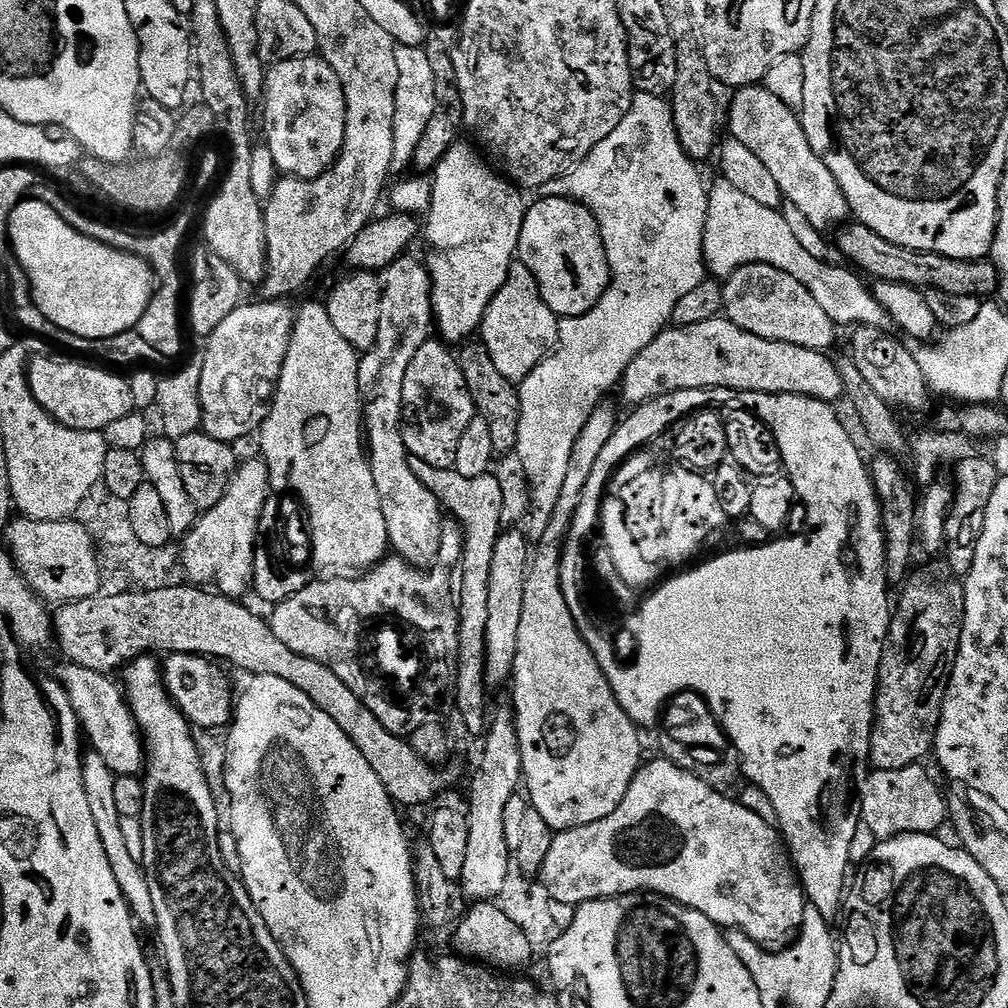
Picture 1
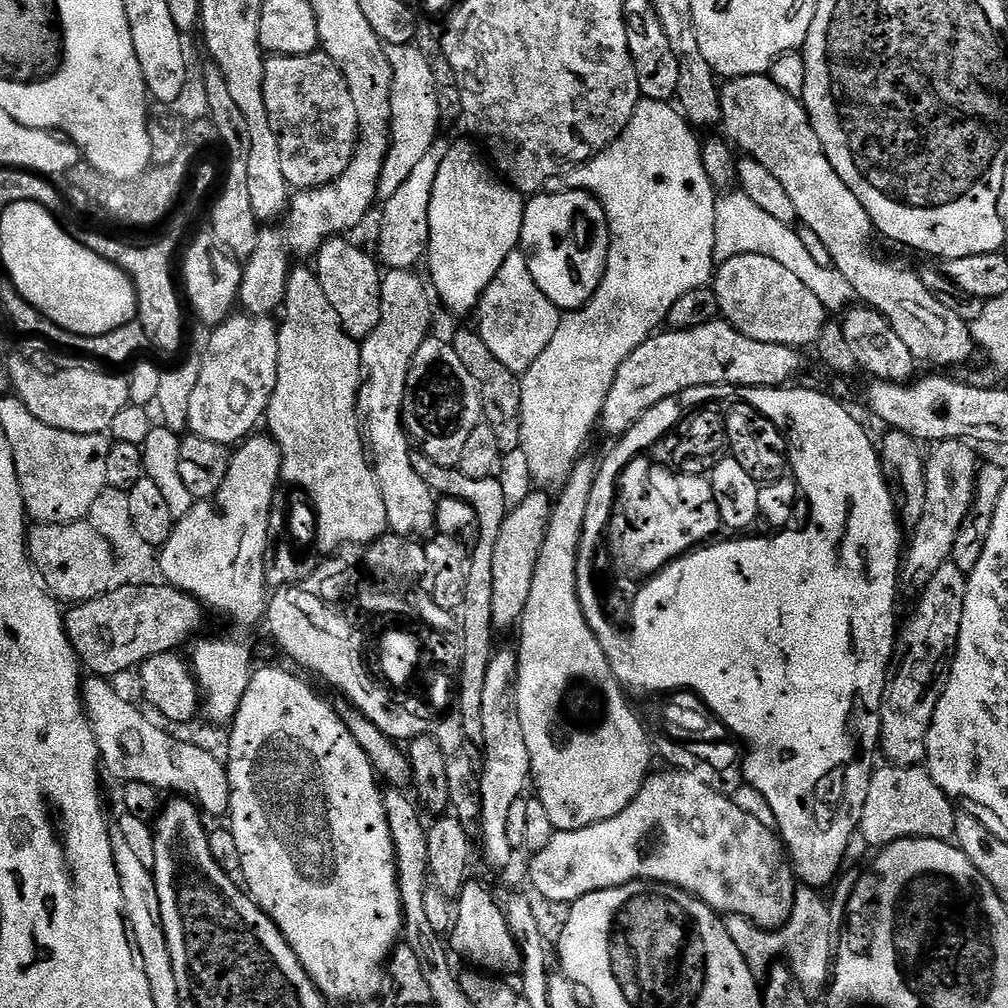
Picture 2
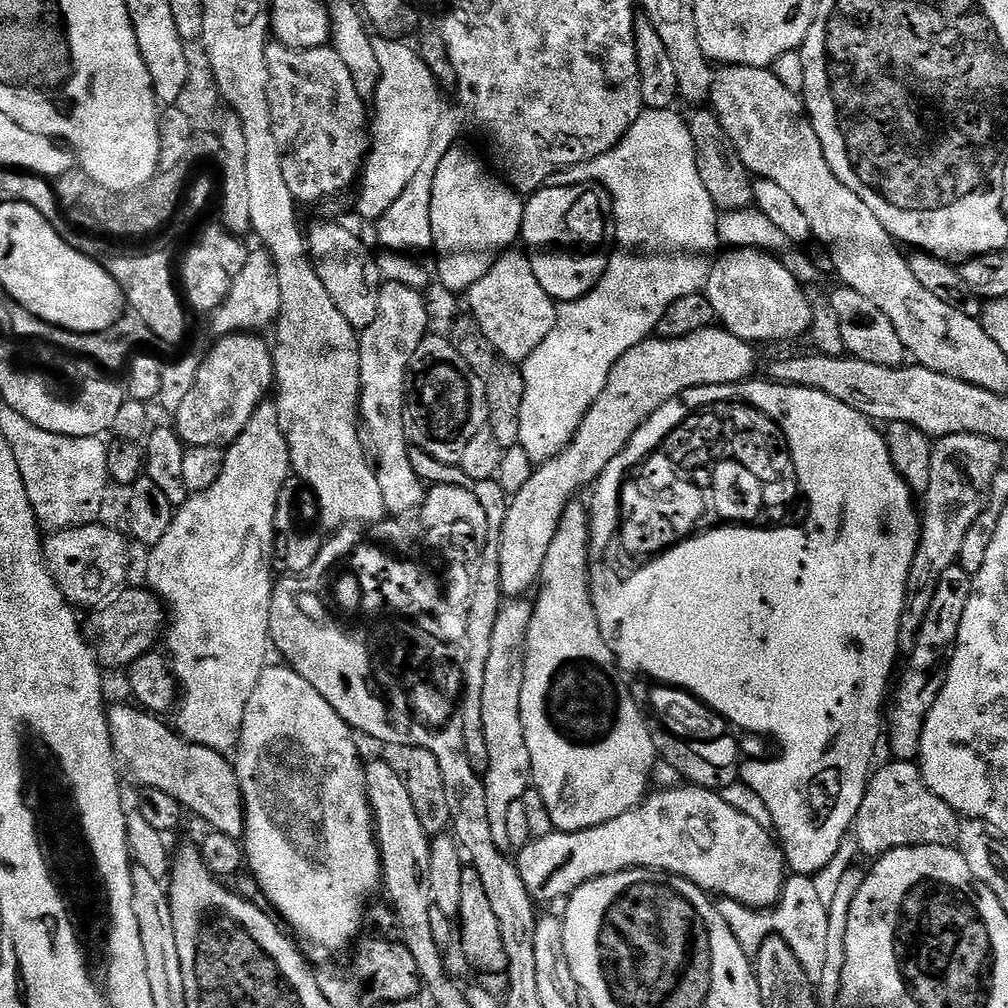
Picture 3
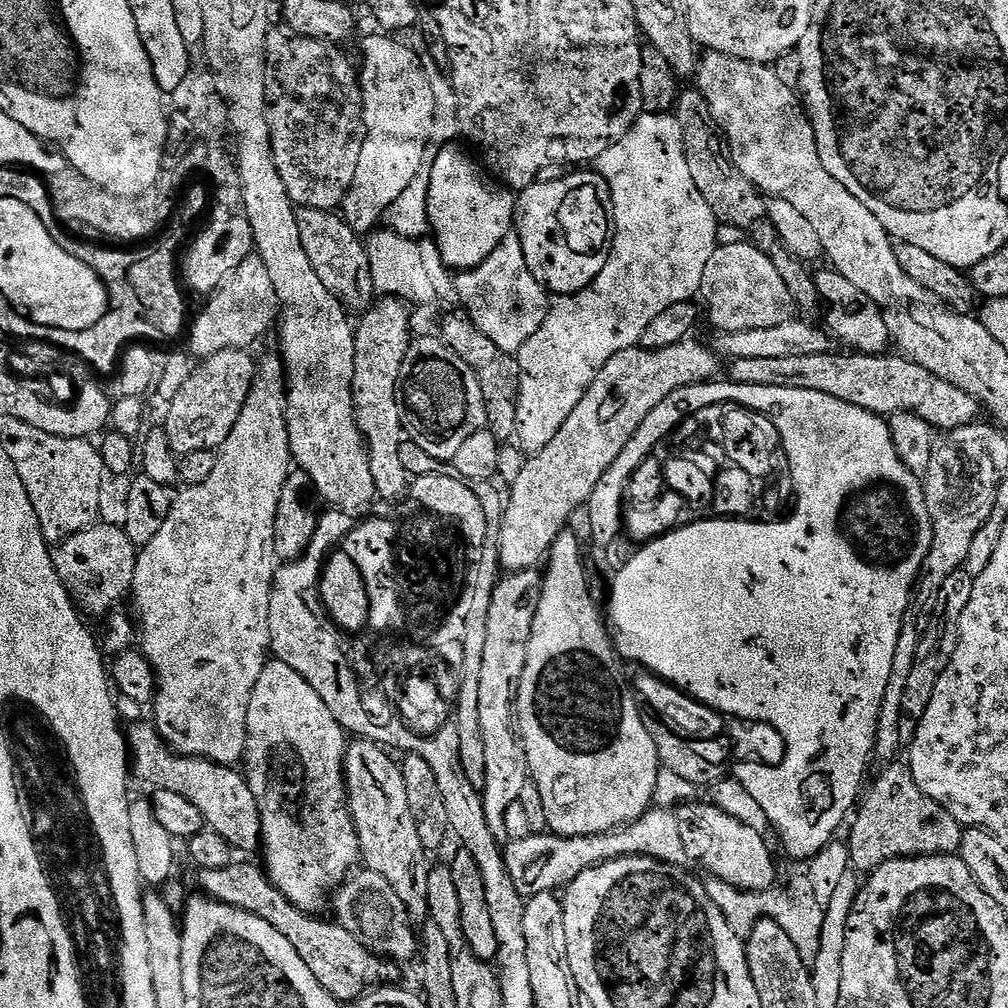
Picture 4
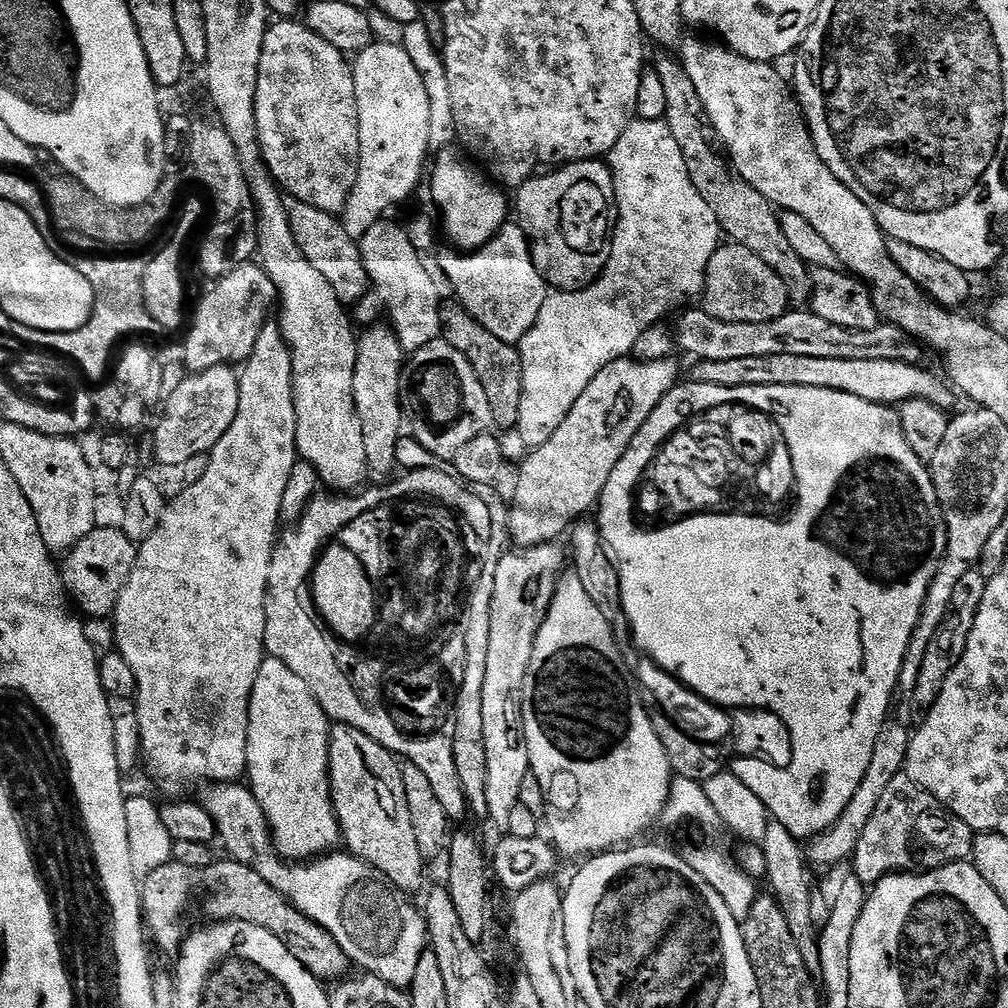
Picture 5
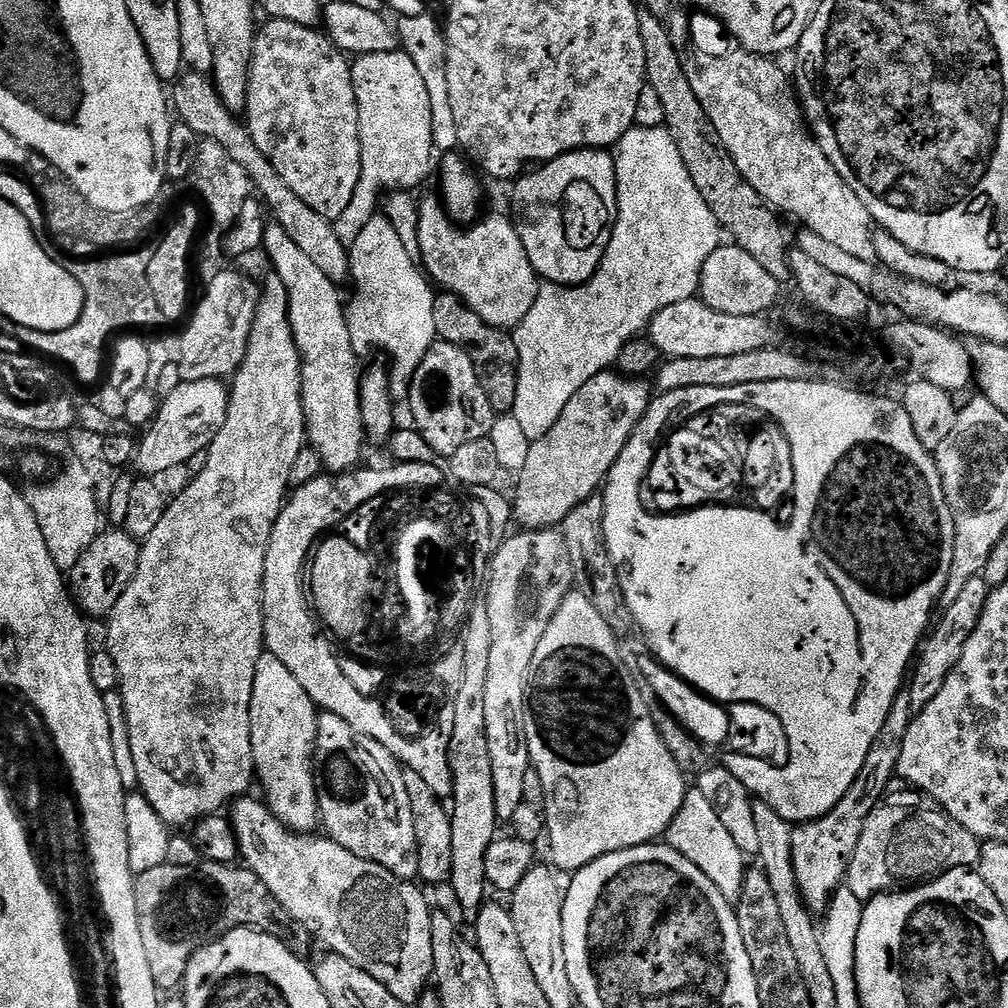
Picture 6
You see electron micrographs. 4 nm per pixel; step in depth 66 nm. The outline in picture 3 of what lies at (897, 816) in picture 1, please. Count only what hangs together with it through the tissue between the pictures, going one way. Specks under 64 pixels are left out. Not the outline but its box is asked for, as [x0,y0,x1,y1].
[854,760,961,858]

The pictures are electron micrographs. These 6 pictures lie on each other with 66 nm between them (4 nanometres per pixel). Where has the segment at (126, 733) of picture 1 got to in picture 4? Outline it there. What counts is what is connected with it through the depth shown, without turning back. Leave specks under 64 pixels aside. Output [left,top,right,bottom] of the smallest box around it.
[130,723,261,853]

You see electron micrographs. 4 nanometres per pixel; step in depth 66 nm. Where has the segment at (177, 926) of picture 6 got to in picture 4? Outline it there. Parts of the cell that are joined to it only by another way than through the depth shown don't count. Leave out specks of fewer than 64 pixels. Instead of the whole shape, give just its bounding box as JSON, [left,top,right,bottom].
[199,862,401,1002]

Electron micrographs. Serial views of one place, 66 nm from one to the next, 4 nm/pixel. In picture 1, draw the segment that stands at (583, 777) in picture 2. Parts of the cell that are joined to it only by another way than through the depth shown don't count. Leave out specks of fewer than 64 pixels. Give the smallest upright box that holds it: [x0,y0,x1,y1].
[510,402,642,833]

